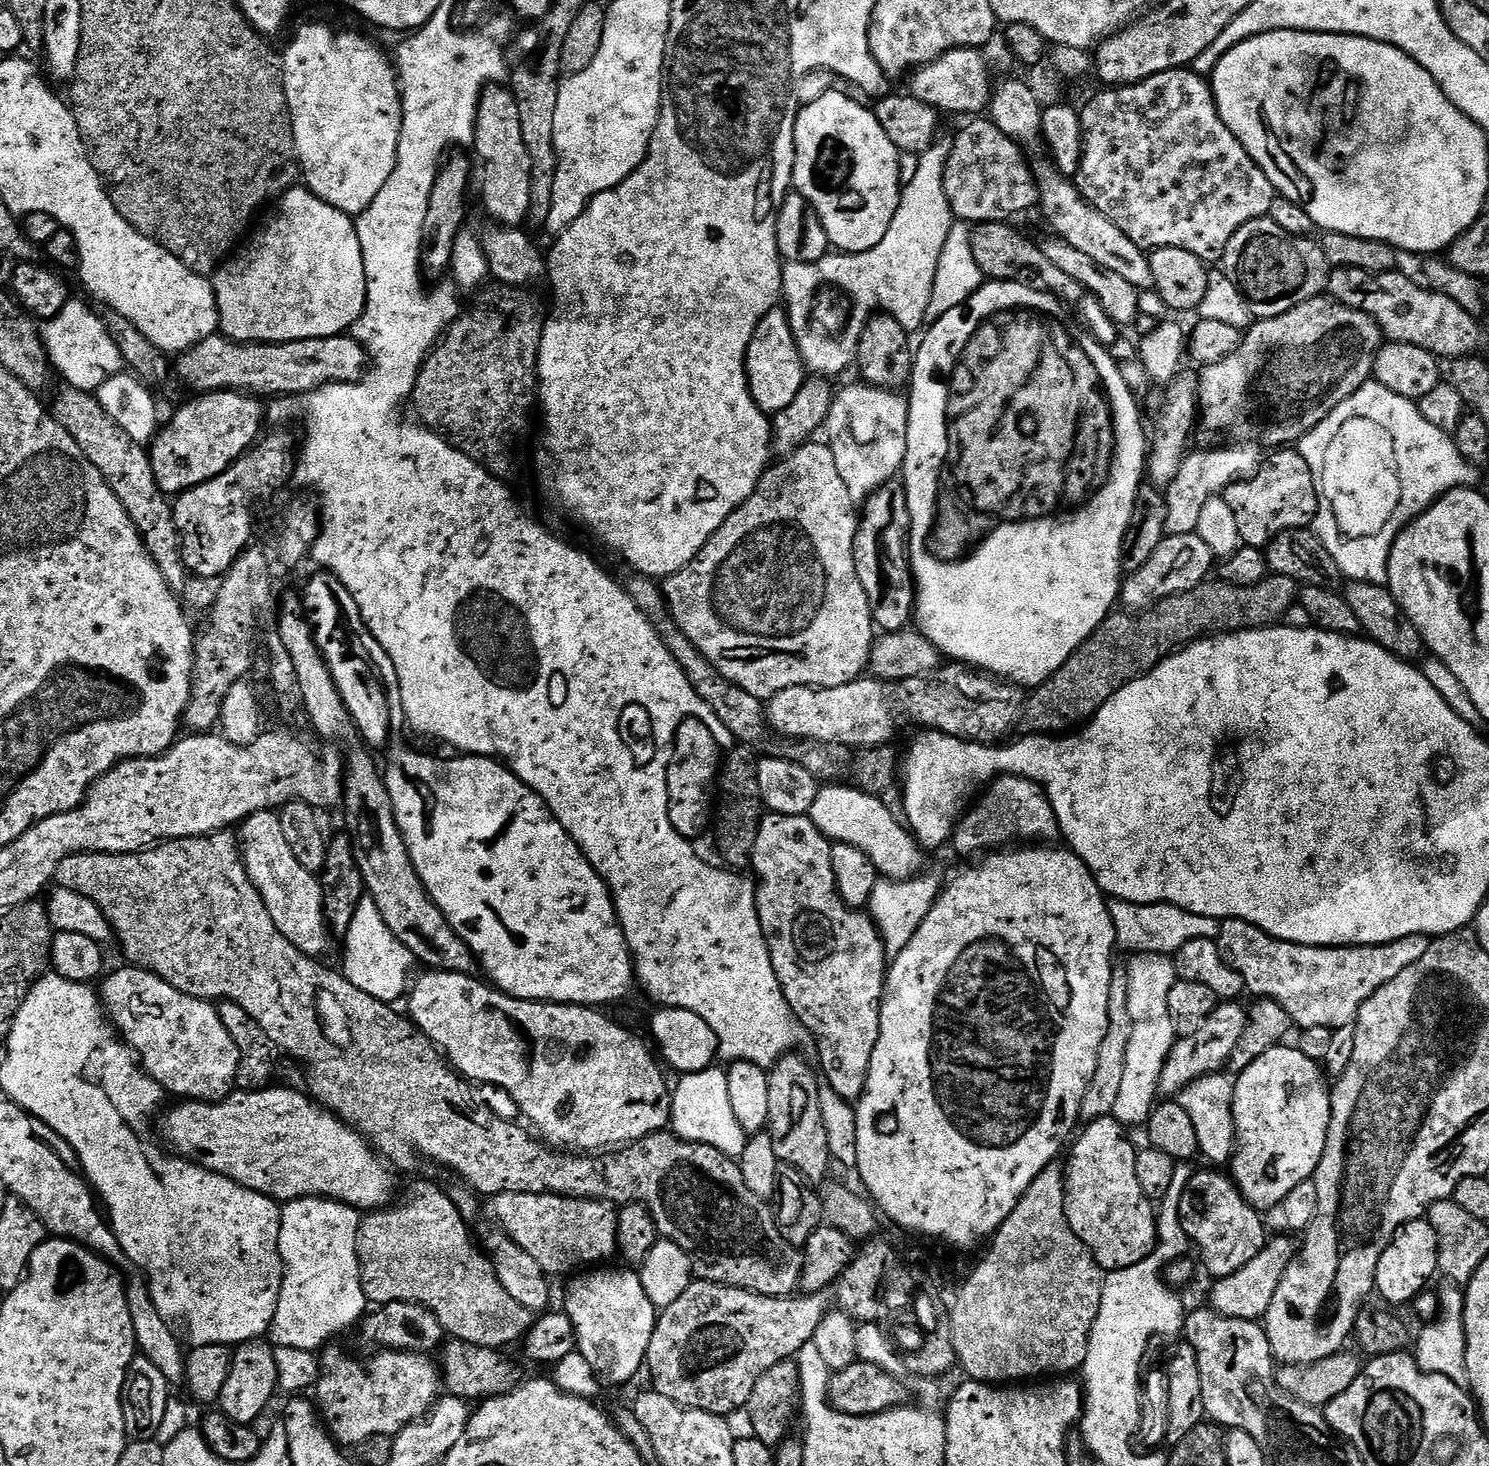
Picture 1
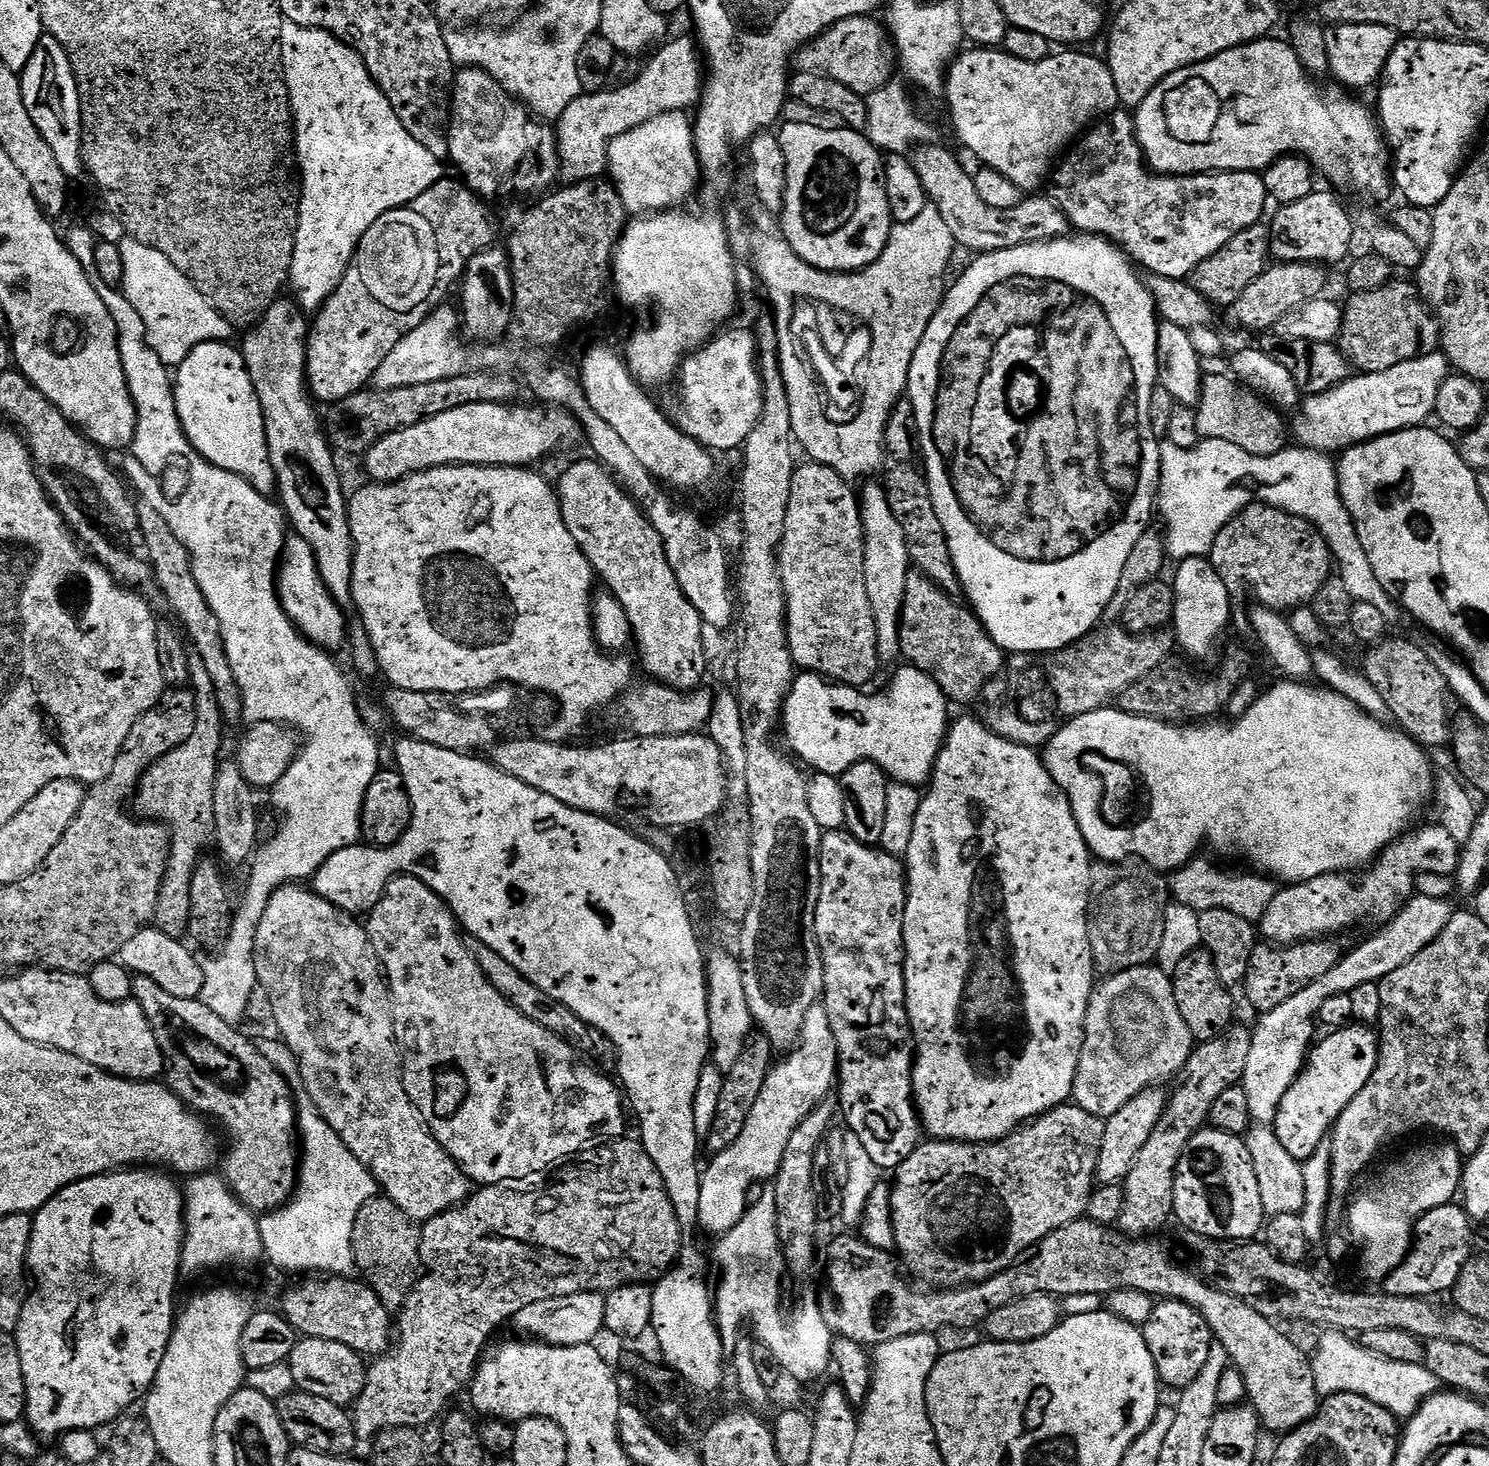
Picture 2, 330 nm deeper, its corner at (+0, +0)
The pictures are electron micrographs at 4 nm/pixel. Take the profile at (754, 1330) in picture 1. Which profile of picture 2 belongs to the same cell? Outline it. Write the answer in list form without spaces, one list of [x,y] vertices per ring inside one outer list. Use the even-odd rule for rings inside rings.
[[[1065,1102],[1058,1108],[1051,1108],[1044,1115],[1036,1117],[1035,1120],[1028,1121],[1027,1124],[1021,1124],[1008,1136],[1004,1136],[1000,1140],[993,1140],[990,1144],[969,1144],[963,1140],[938,1140],[935,1138],[929,1139],[927,1141],[929,1144],[927,1142],[917,1144],[914,1154],[910,1154],[910,1158],[903,1160],[900,1167],[895,1169],[896,1181],[891,1181],[890,1184],[892,1226],[896,1239],[895,1251],[906,1272],[906,1267],[908,1267],[909,1273],[907,1272],[907,1275],[913,1281],[921,1280],[921,1282],[916,1282],[932,1290],[962,1288],[966,1284],[979,1284],[981,1280],[988,1280],[994,1274],[998,1274],[1011,1264],[1016,1263],[1025,1252],[1030,1251],[1042,1238],[1046,1238],[1046,1234],[1081,1219],[1087,1213],[1088,1203],[1092,1197],[1094,1185],[1097,1183],[1096,1167],[1098,1166],[1098,1154],[1102,1150],[1103,1133],[1104,1120],[1101,1117],[1082,1110],[1075,1103]]]

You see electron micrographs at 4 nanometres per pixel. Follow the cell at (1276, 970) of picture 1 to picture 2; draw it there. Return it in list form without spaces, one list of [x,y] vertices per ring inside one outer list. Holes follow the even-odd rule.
[[[1439,822],[1428,824],[1425,828],[1418,828],[1388,845],[1371,865],[1363,870],[1331,872],[1322,874],[1318,878],[1310,878],[1301,884],[1281,887],[1276,893],[1274,902],[1266,908],[1266,914],[1262,914],[1262,918],[1258,921],[1259,935],[1273,946],[1283,946],[1301,944],[1303,940],[1336,938],[1343,928],[1356,928],[1367,920],[1373,920],[1376,926],[1388,924],[1412,899],[1416,892],[1416,877],[1419,873],[1455,874],[1458,870],[1462,845],[1454,840],[1453,835]]]

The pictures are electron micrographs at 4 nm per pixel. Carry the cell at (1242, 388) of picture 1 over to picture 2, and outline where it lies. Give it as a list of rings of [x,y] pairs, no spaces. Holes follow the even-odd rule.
[[[1393,278],[1378,290],[1358,292],[1349,297],[1348,304],[1343,305],[1344,321],[1338,347],[1353,369],[1361,373],[1385,372],[1398,366],[1398,362],[1410,362],[1415,356],[1428,356],[1441,347],[1442,333],[1438,327],[1438,321],[1431,307],[1425,304],[1415,283],[1408,281],[1407,284],[1404,280]]]

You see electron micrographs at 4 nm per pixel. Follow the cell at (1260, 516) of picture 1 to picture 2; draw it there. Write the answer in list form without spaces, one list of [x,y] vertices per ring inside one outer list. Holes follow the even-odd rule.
[[[1269,504],[1243,508],[1218,534],[1210,559],[1229,593],[1252,588],[1257,605],[1282,613],[1311,605],[1334,572],[1332,551],[1324,535],[1310,521]]]

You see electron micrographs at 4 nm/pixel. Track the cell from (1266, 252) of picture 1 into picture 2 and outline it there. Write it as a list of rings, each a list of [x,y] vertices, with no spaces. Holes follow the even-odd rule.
[[[1317,190],[1310,198],[1302,198],[1302,202],[1285,204],[1279,209],[1273,220],[1270,220],[1272,238],[1271,255],[1277,261],[1290,264],[1317,263],[1321,266],[1332,266],[1348,252],[1352,244],[1352,228],[1354,232],[1354,216],[1340,205],[1337,193]]]

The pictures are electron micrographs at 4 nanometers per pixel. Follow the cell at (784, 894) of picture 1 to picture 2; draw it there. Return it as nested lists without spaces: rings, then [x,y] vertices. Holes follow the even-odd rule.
[[[847,830],[824,832],[820,837],[820,893],[816,907],[816,937],[824,963],[824,990],[822,1003],[830,1018],[830,1030],[834,1030],[836,1043],[836,1062],[838,1065],[838,1092],[840,1088],[840,1108],[844,1111],[847,1131],[853,1132],[862,1142],[870,1159],[881,1170],[895,1170],[910,1154],[914,1154],[917,1144],[922,1140],[922,1125],[916,1111],[912,1095],[912,1070],[914,1067],[914,1041],[912,1027],[908,1021],[908,1011],[904,1005],[904,911],[908,901],[908,882],[906,868],[897,857],[871,844],[858,842]]]

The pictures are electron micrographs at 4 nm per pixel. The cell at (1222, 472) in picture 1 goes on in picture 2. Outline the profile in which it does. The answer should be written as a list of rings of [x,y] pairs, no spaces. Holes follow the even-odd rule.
[[[1443,351],[1431,352],[1428,356],[1415,356],[1410,362],[1398,362],[1385,372],[1366,372],[1349,375],[1348,379],[1334,386],[1330,391],[1317,396],[1307,397],[1303,401],[1304,413],[1296,424],[1296,436],[1305,448],[1315,448],[1325,454],[1336,454],[1353,444],[1364,444],[1367,440],[1377,440],[1392,432],[1401,432],[1407,428],[1419,428],[1433,415],[1438,402],[1438,390],[1450,374],[1450,363]]]

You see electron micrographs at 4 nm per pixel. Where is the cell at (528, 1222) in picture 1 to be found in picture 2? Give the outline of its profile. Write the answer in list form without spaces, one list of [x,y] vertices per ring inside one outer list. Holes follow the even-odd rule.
[[[616,1138],[611,1142],[601,1143],[596,1146],[601,1146],[601,1148],[593,1147],[591,1150],[585,1150],[575,1158],[557,1163],[542,1172],[530,1174],[525,1180],[477,1187],[463,1204],[423,1221],[420,1228],[420,1268],[422,1271],[415,1283],[411,1285],[410,1291],[399,1309],[400,1316],[398,1312],[398,1319],[394,1324],[394,1343],[384,1355],[375,1357],[367,1365],[364,1388],[360,1392],[360,1397],[354,1401],[354,1407],[350,1412],[352,1431],[357,1441],[367,1441],[386,1428],[423,1429],[424,1424],[430,1423],[432,1419],[435,1421],[449,1407],[449,1405],[447,1406],[448,1399],[463,1384],[465,1387],[471,1381],[476,1365],[482,1359],[480,1347],[495,1334],[496,1328],[502,1327],[506,1322],[508,1324],[526,1306],[550,1298],[560,1298],[562,1295],[582,1294],[583,1292],[607,1294],[627,1284],[643,1284],[651,1281],[672,1267],[682,1247],[682,1231],[679,1228],[682,1218],[674,1212],[672,1193],[666,1190],[666,1186],[662,1182],[662,1174],[658,1174],[658,1166],[654,1166],[654,1162],[650,1162],[650,1154],[646,1154],[644,1145],[640,1143],[639,1139],[628,1139]]]

